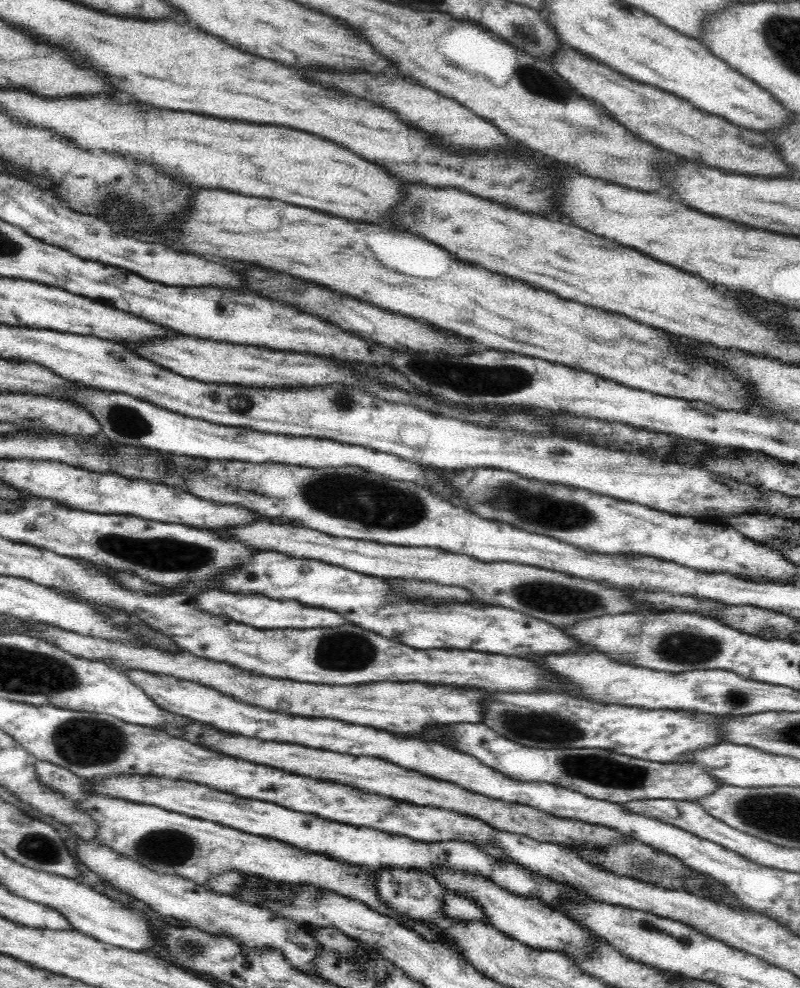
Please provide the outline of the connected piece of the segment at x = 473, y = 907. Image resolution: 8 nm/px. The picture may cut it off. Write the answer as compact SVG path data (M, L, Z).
M441 886L440 891L442 891L442 915L444 917L448 917L452 923L471 923L472 921L476 921L476 923L488 923L488 925L492 925L489 922L488 915L483 911L483 908L475 901L469 898L469 896L464 896L463 894L458 894L457 892L453 892L453 890L449 890L445 886Z

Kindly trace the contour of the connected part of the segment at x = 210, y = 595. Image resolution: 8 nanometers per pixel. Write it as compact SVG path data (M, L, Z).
M212 586L196 596L197 606L214 616L223 614L240 624L247 624L259 630L282 630L310 628L337 628L347 622L345 616L330 610L329 608L316 608L300 604L297 600L284 600L283 598L270 598L261 592L228 592L223 588Z

